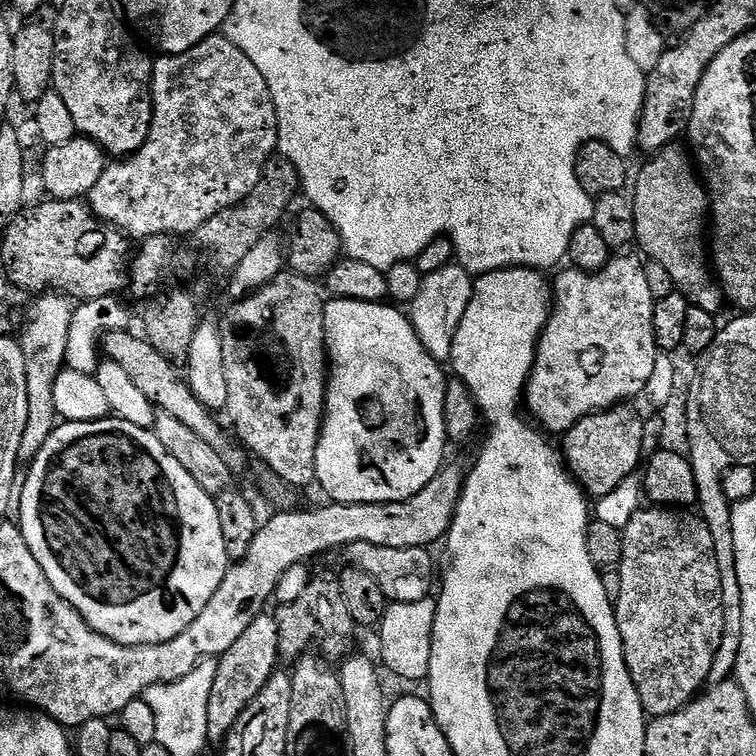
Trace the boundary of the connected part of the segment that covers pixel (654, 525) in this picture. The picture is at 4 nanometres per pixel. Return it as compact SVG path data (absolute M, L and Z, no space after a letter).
M644 506L622 529L622 562L618 569L622 592L614 603L616 621L630 678L638 690L645 713L652 718L680 711L708 684L714 654L718 654L722 642L722 574L718 574L714 538L710 538L710 530L703 518L688 515L692 514L684 510Z

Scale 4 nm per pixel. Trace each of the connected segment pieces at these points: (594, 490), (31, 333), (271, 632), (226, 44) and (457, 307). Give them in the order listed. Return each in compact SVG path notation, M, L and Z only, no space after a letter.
M623 404L604 409L603 412L579 420L569 432L563 433L563 463L571 472L573 480L591 499L600 499L616 490L622 482L631 479L643 463L645 419L630 408L632 407Z
M40 294L29 310L32 321L18 336L22 354L26 358L26 402L30 402L30 414L26 418L26 431L22 434L20 447L21 461L30 462L46 446L50 434L58 427L58 417L54 406L54 382L65 371L66 342L70 334L70 322L74 304L64 294Z
M262 614L250 622L250 627L242 633L242 638L226 650L216 660L214 674L214 690L210 690L210 706L208 707L208 738L212 742L223 742L228 739L232 727L238 718L258 698L262 686L270 682L277 672L276 660L281 659L280 639L278 638L278 622L275 615Z
M223 34L207 36L198 46L182 54L177 56L160 54L155 57L152 65L152 125L148 141L133 156L109 163L104 169L102 178L98 178L94 190L90 190L86 203L99 220L111 224L113 228L119 228L125 236L136 242L143 242L149 236L175 238L175 236L184 236L187 232L188 235L195 234L202 225L210 222L210 218L214 218L214 214L222 214L222 210L233 208L238 202L242 202L242 198L246 198L250 190L258 186L264 167L277 155L277 152L278 118L274 98L270 94L270 86L266 86L266 78L262 78L258 66L254 66L254 62L250 62L250 58L246 58L246 54L242 54L242 50L238 50L238 46L234 46L234 42L230 42L227 36Z
M453 262L442 270L427 273L418 290L418 298L412 300L410 305L412 325L422 346L426 346L426 350L435 360L448 362L452 359L454 338L458 334L458 326L462 326L462 314L466 314L466 306L470 306L473 283L472 273L460 267L459 263Z

